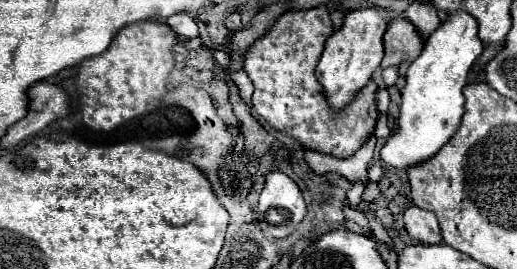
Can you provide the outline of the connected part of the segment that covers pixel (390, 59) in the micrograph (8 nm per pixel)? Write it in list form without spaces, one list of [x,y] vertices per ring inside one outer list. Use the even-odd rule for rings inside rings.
[[[397,16],[395,20],[389,22],[383,42],[385,42],[385,58],[381,62],[381,68],[411,64],[425,46],[423,36],[411,22],[407,22],[405,16]]]

